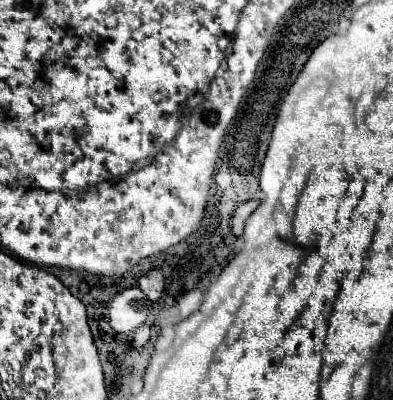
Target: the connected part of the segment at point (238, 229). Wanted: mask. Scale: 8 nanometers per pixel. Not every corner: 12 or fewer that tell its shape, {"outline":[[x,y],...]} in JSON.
{"outline":[[247,201],[235,209],[231,231],[241,237],[247,217],[255,211],[259,201]]}

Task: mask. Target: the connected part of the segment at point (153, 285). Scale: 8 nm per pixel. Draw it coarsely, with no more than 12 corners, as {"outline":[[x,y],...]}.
{"outline":[[151,269],[139,277],[137,287],[149,301],[163,293],[163,273]]}

